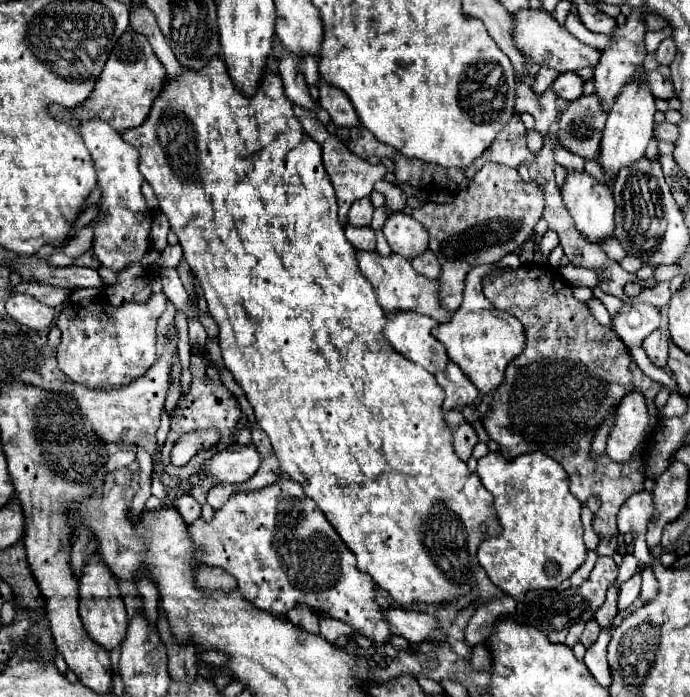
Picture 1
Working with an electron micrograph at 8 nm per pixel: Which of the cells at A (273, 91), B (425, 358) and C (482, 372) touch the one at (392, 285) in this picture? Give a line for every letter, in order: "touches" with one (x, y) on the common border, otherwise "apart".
A: touches (368, 281)
B: touches (416, 312)
C: touches (447, 318)

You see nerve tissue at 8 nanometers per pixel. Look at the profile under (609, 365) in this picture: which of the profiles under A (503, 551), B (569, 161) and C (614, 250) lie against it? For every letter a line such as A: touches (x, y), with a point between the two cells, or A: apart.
A: touches (534, 451)
B: apart
C: apart

